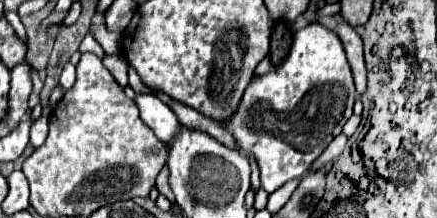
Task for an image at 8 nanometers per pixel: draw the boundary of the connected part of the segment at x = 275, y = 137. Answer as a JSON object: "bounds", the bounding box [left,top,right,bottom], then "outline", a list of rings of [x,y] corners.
{"bounds":[221,22,355,194],"outline":[[[313,22],[297,30],[291,52],[281,66],[271,68],[267,76],[253,76],[237,112],[229,122],[221,126],[235,136],[241,152],[253,154],[257,158],[261,168],[261,188],[271,194],[279,190],[285,182],[301,178],[309,170],[309,166],[323,154],[329,142],[337,134],[341,134],[343,124],[353,114],[353,102],[355,102],[355,86],[343,44],[333,30],[325,28],[319,22]]]}

